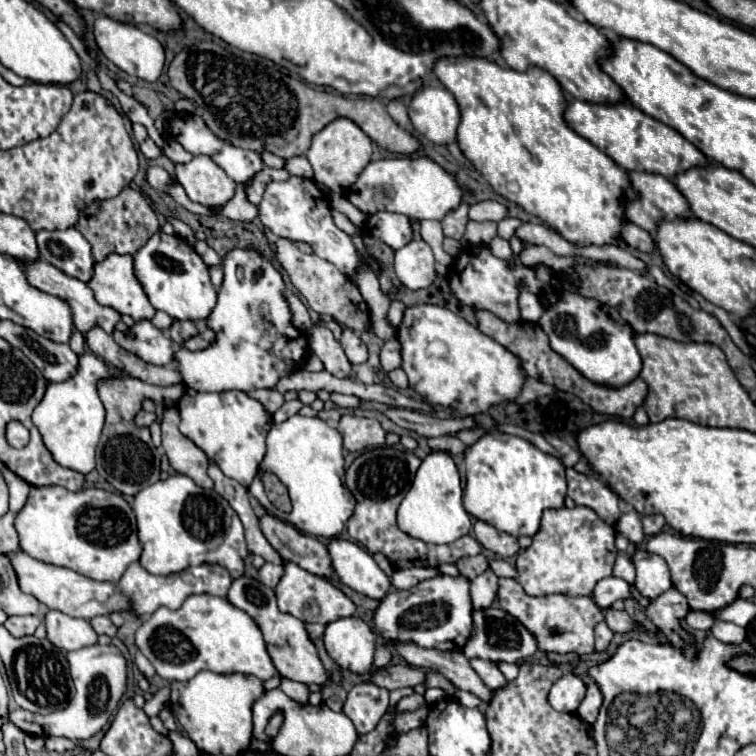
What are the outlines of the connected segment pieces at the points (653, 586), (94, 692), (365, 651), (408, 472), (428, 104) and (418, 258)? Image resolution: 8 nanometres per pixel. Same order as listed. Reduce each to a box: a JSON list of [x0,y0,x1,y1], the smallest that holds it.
[[633,550,671,600],[9,644,127,742],[325,616,379,676],[347,446,481,568],[409,86,459,144],[395,240,435,290]]

